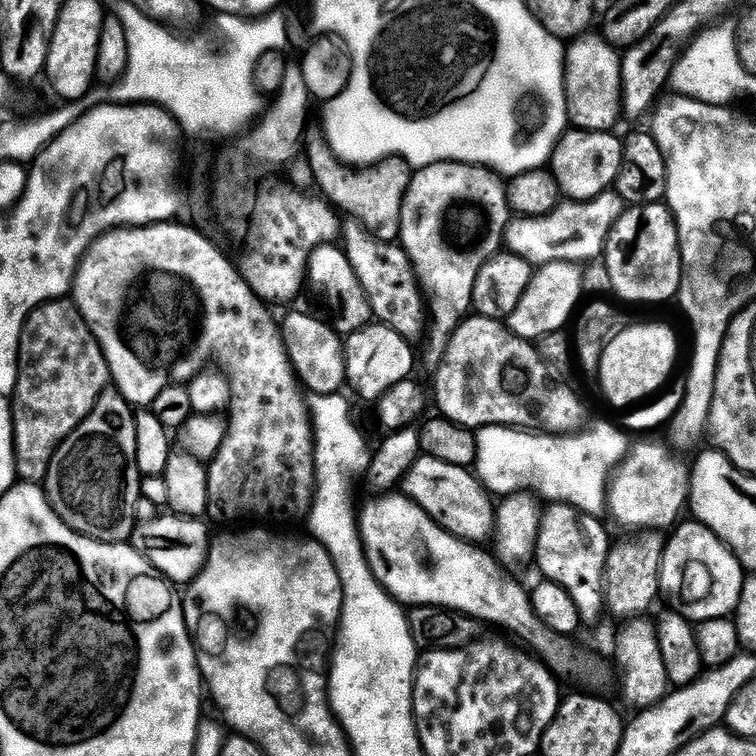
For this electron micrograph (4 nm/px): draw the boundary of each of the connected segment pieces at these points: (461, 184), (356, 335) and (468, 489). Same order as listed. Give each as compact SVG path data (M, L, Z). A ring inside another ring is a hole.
M443 160L437 164L431 164L430 166L419 169L419 171L413 175L410 186L404 195L404 201L402 202L402 226L400 227L399 243L402 245L404 251L407 252L409 260L412 261L412 267L416 270L416 279L420 282L423 295L430 298L430 334L432 330L432 337L428 340L429 365L435 366L439 364L440 359L444 357L444 347L448 345L448 337L455 332L456 327L469 315L470 309L472 308L474 282L478 278L482 266L486 266L486 262L492 260L495 256L501 255L502 245L505 243L505 232L513 219L514 212L512 208L509 207L508 189L505 181L490 168L478 164L460 164L456 160Z
M373 322L367 328L352 333L344 346L347 387L352 387L364 400L379 401L380 396L390 390L390 386L398 386L398 382L413 375L412 367L416 364L416 356L412 353L412 348L413 345L402 338L402 334L379 322Z
M427 454L421 455L404 475L402 492L419 508L426 510L426 514L430 514L430 518L434 518L440 528L445 528L459 540L484 542L480 540L486 539L487 536L489 539L493 535L497 515L494 502L492 504L493 497L489 489L485 488L469 469L442 462ZM480 520L484 521L480 524Z

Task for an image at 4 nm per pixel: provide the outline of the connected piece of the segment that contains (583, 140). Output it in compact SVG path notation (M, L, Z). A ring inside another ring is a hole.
M570 130L557 144L550 161L550 171L569 201L590 201L613 187L620 171L626 168L624 140L612 132Z

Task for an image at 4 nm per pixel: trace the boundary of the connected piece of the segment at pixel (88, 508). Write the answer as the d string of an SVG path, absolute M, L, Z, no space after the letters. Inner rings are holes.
M109 390L100 396L94 410L73 432L61 442L42 481L48 503L78 534L89 536L103 544L127 544L132 538L132 528L123 528L124 516L131 517L142 499L142 477L138 470L137 413L119 392Z

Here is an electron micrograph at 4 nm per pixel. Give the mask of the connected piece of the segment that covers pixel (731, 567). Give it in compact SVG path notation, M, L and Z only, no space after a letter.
M681 523L671 533L673 536L669 538L668 544L666 540L663 545L660 592L668 595L668 600L672 603L669 605L687 620L703 622L731 617L742 594L745 570L733 552L705 524L691 523Z

